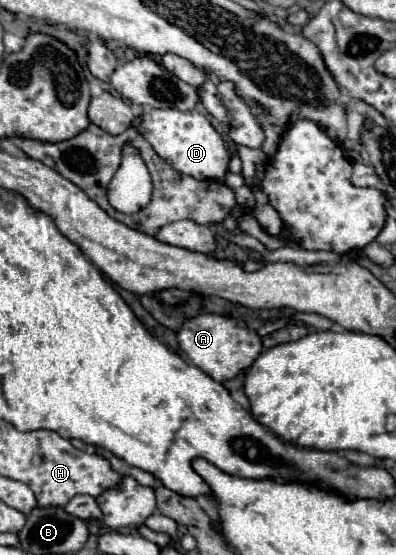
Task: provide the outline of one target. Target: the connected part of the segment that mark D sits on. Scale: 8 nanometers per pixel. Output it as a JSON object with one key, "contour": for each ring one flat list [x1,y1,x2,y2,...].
{"contour":[[151,109,143,111,133,119,133,127,143,133,151,143,155,153,167,161,181,175,191,175,195,179,215,179,223,181,229,163,229,151,213,129,213,125,197,111,179,111,179,109]]}

